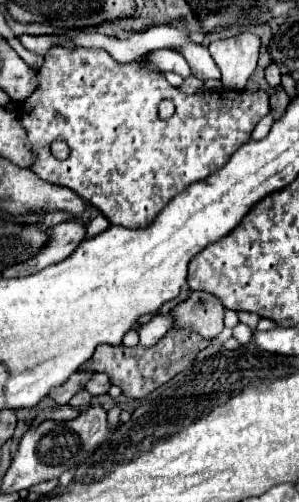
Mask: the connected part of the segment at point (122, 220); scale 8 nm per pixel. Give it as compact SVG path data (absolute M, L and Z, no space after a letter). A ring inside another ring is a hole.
M53 45L45 59L43 59L43 65L37 69L37 89L23 101L17 105L17 117L29 137L29 143L33 145L33 165L31 165L31 171L35 175L39 175L41 179L45 179L47 183L55 183L55 185L63 185L63 187L69 187L71 191L75 191L79 197L83 197L85 201L89 201L93 207L97 207L107 219L111 225L123 225L123 227L129 227L129 229L141 229L141 227L147 227L153 223L153 219L161 213L161 209L175 197L179 195L181 191L185 191L191 183L195 181L201 181L201 179L207 179L211 173L219 171L225 161L229 161L229 157L243 145L251 139L251 131L255 129L255 125L269 113L269 95L265 91L257 91L257 93L247 93L247 91L229 91L229 89L211 89L211 91L199 91L199 93L193 93L193 95L185 95L183 91L179 91L177 87L171 87L165 79L165 73L163 71L157 71L149 65L147 61L147 55L141 55L137 59L133 59L131 63L117 63L105 49L85 49L85 47L73 47L73 49L67 49L67 47L61 47L61 45ZM165 99L171 99L175 103L175 113L173 117L169 117L167 121L161 121L157 117L157 107L161 101ZM61 137L67 141L69 149L71 149L71 155L65 159L65 161L57 161L53 159L51 155L51 143Z

